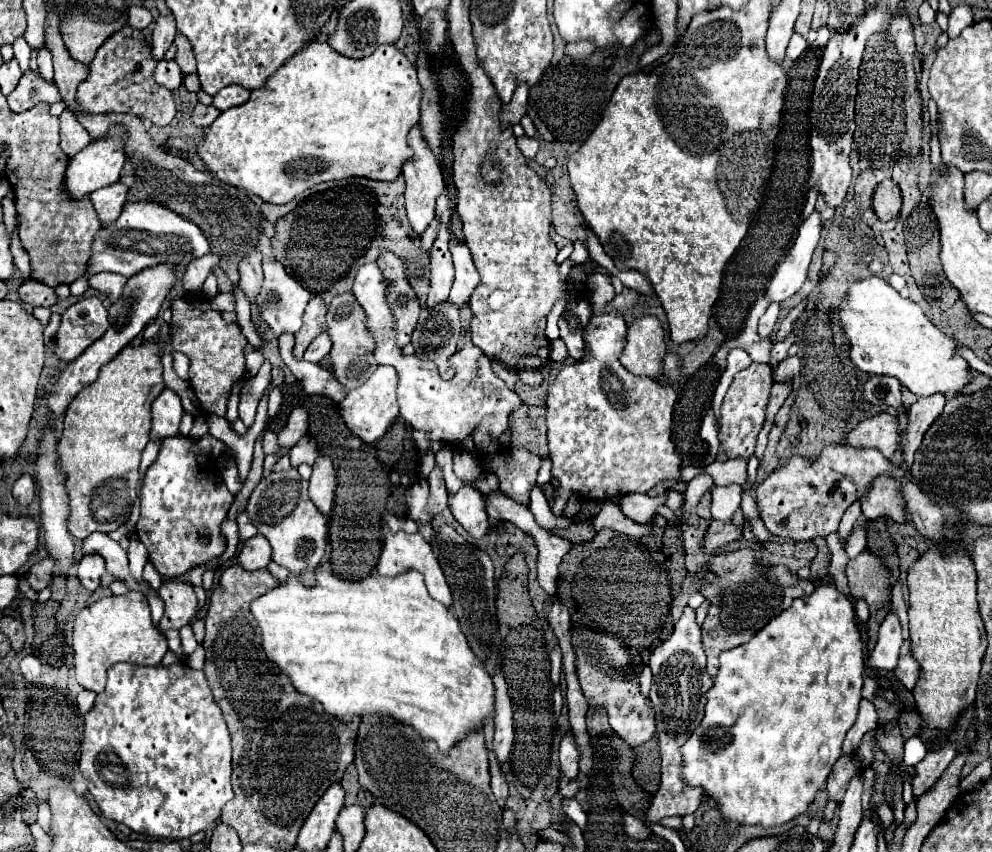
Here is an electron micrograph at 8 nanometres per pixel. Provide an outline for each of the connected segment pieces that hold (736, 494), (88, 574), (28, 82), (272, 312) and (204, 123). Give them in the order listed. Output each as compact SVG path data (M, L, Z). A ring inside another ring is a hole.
M726 485L712 489L712 517L720 521L732 519L734 511L740 507L740 485Z
M84 555L78 563L78 579L82 587L94 591L100 585L100 575L104 573L104 559L100 555Z
M28 71L20 79L16 91L12 91L12 95L8 97L8 105L14 113L22 113L40 101L44 101L48 105L60 101L60 95L56 95L56 83L46 83L46 81L42 81L40 75Z
M264 261L264 281L260 287L260 293L256 297L256 305L258 305L258 313L262 317L262 321L268 325L268 329L274 335L282 335L282 333L296 333L302 327L302 313L306 309L306 303L310 301L310 291L304 289L300 283L296 283L296 279L292 279L284 267L280 267L280 263L276 261Z
M198 103L196 109L194 109L194 115L192 115L192 121L198 127L210 127L218 115L220 115L220 111L214 105L202 105L202 103Z

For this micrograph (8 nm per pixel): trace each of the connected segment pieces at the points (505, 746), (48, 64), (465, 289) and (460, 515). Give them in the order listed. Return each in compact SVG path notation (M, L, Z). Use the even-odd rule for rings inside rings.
M498 671L498 675L494 677L494 687L496 687L496 733L494 733L494 751L500 763L508 761L512 745L514 745L514 717L512 717L512 703L508 697L508 689L506 689L506 681L502 677L502 673Z
M42 48L37 56L37 66L39 73L43 79L47 81L52 81L54 76L54 68L52 55L50 51L46 48Z
M452 239L452 259L454 259L454 269L456 269L456 279L452 283L452 291L450 291L450 301L456 307L466 307L474 289L480 285L480 275L472 263L472 255L466 247L466 243L460 243L456 239Z
M460 487L460 491L448 497L448 507L456 521L476 539L488 529L488 517L484 507L484 497L474 487Z

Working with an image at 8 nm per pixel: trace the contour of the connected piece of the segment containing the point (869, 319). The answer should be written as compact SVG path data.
M870 275L866 279L854 281L838 307L838 317L842 333L850 343L850 361L864 373L892 375L916 397L930 397L934 393L942 393L944 397L960 395L962 389L972 381L972 369L958 351L956 339L948 337L942 329L932 325L932 321L924 315L920 305L900 297L898 291L894 291L890 283L880 277Z

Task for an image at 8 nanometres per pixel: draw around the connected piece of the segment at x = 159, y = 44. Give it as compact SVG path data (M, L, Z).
M162 13L156 19L154 25L154 35L152 35L152 55L160 61L166 53L166 49L172 45L176 35L176 21L172 13Z

